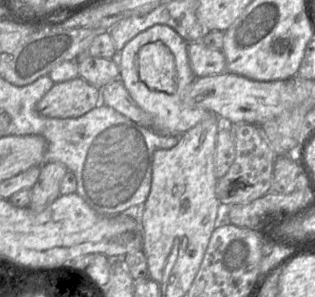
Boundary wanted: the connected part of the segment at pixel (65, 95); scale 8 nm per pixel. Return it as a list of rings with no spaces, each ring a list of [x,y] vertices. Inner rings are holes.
[[[77,77],[55,83],[37,103],[36,110],[47,118],[78,118],[100,103],[100,89]]]

